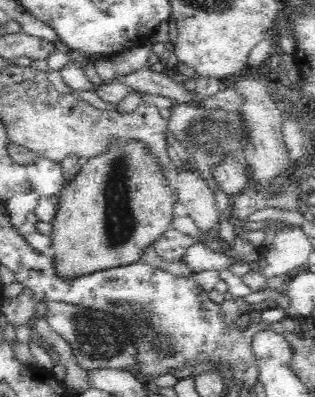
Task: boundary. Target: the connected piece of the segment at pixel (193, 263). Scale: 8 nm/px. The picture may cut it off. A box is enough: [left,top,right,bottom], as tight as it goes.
[180,243,236,273]

